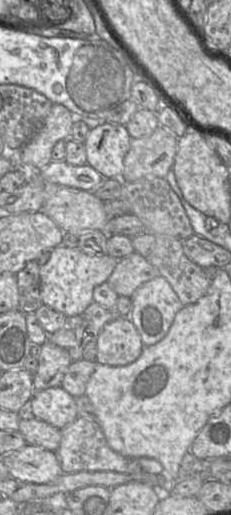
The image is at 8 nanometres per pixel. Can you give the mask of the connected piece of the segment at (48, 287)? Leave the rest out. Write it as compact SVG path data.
M63 245L53 248L49 260L39 269L43 304L67 317L81 314L94 301L94 289L107 281L118 260L107 254L93 256Z

